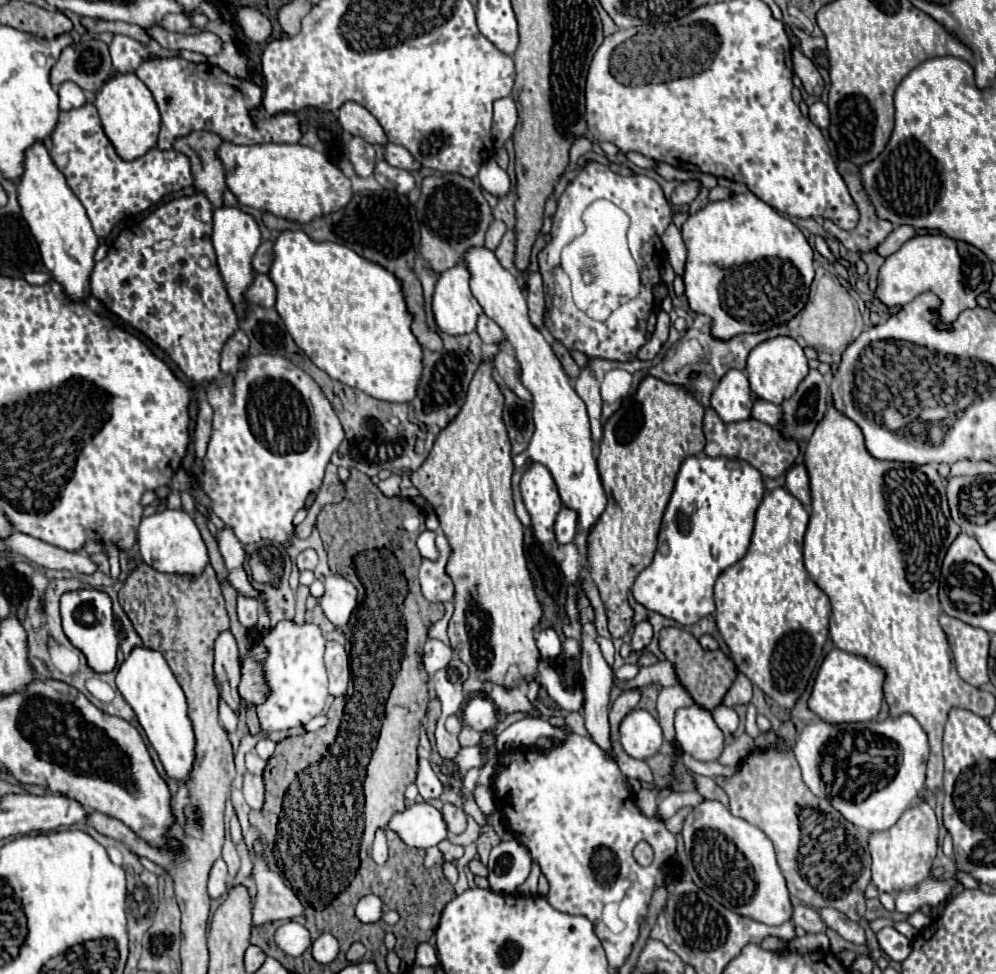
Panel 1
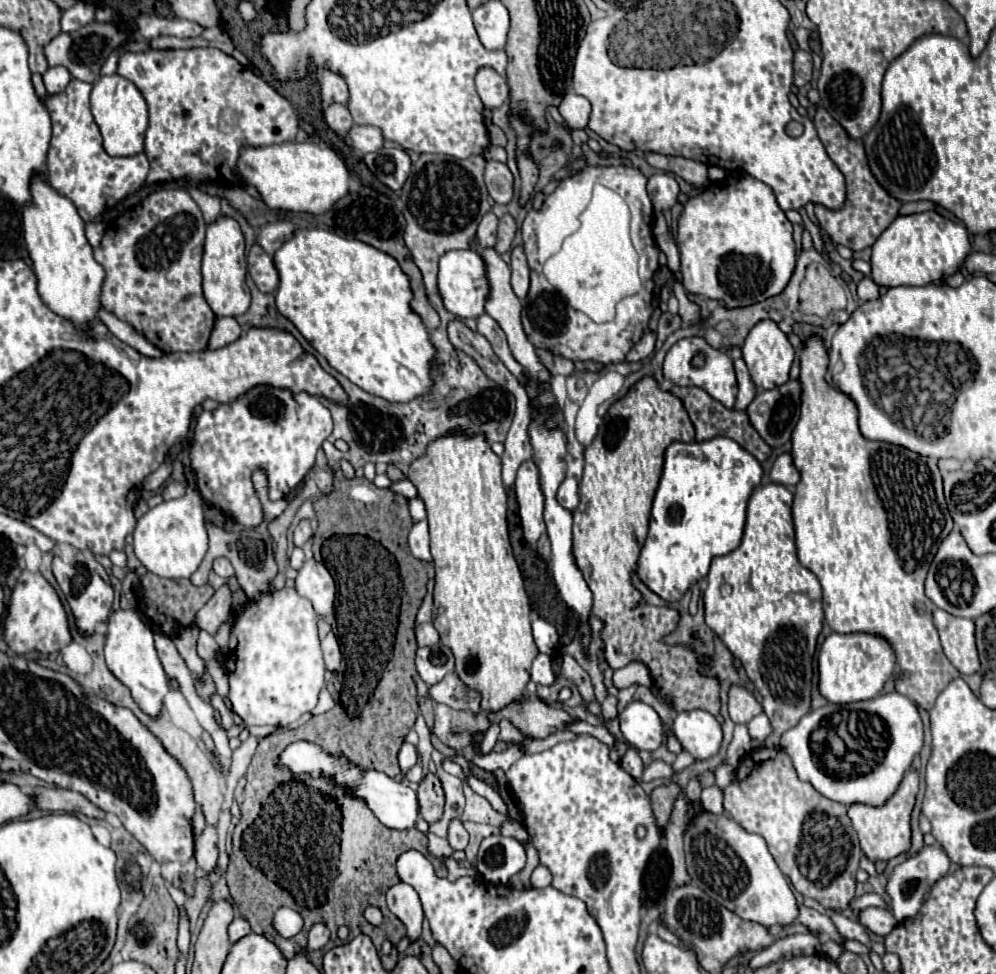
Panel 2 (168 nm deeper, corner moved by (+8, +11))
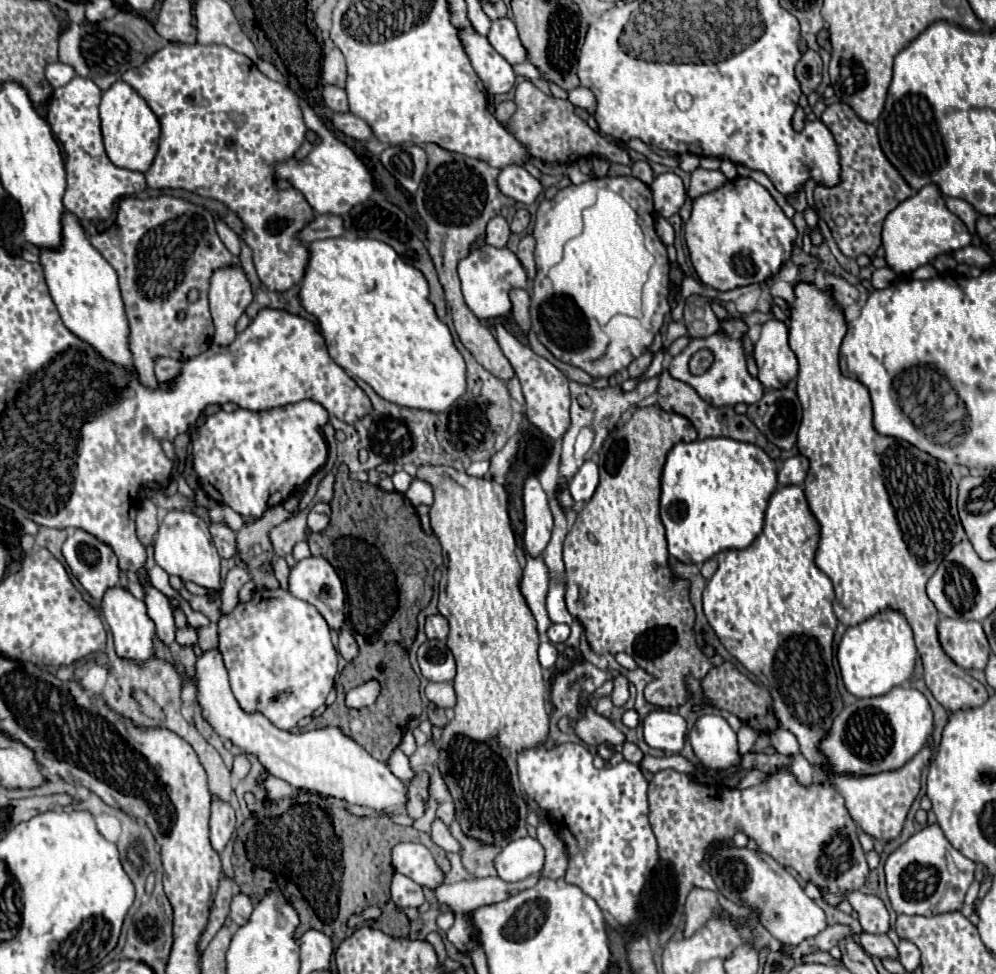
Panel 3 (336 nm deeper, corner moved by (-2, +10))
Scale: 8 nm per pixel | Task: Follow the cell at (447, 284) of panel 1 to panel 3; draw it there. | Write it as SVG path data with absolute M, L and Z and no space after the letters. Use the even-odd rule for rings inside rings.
M488 244L478 250L472 250L464 260L460 260L458 276L460 276L462 294L464 294L468 308L480 320L498 318L498 316L504 316L506 312L510 312L510 308L512 308L510 298L508 298L510 288L526 288L528 286L526 270L522 268L516 254L510 252L508 248L492 248Z

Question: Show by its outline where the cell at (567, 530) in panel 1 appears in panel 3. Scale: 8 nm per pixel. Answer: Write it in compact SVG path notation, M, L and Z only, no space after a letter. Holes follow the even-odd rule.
M590 460L582 464L582 468L572 476L568 488L576 502L588 502L598 486L598 466Z

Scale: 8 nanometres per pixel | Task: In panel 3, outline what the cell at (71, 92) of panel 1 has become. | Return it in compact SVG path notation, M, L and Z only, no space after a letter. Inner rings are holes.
M54 62L54 64L48 64L46 66L46 80L52 88L60 88L64 84L68 84L72 78L76 76L74 68L68 66L68 64L62 64L62 62Z

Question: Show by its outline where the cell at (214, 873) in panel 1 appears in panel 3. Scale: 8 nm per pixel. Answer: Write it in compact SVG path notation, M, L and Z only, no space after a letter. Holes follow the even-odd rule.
M212 800L212 816L210 816L210 842L212 848L222 854L230 836L234 834L234 810L226 802Z

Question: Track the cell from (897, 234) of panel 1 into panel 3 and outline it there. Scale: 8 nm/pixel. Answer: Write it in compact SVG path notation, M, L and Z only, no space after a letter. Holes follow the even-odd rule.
M946 198L946 206L948 206L950 212L954 212L970 228L970 232L974 232L974 224L976 224L978 214L968 202L964 202L960 198Z

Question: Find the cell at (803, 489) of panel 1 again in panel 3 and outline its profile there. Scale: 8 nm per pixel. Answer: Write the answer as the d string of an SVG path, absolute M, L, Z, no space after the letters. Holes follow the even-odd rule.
M792 456L782 464L782 470L778 472L778 484L780 486L788 486L788 484L796 484L800 486L806 478L808 472L808 460L804 456Z

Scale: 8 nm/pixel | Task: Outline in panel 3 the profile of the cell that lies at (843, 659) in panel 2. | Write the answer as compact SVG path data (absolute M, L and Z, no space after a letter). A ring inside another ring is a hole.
M896 610L880 612L866 622L852 626L844 632L838 644L838 666L842 674L842 682L850 694L856 698L872 698L888 694L892 688L902 686L910 680L914 662L916 662L916 646L912 638L912 628L904 620L904 616Z

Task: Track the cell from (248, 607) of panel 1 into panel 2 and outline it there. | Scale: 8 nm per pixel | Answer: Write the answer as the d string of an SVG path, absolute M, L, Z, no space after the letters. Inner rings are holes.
M226 557L214 559L214 571L216 571L220 577L226 577L226 579L234 575L234 567L232 567L232 563L230 563Z

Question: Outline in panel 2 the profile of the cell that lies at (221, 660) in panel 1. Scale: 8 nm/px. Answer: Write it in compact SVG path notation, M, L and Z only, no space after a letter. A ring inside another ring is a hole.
M222 585L220 589L216 589L210 601L196 613L196 625L200 629L206 629L210 635L214 635L220 623L224 623L230 617L230 609L232 609L230 603L232 603L232 593L228 585Z

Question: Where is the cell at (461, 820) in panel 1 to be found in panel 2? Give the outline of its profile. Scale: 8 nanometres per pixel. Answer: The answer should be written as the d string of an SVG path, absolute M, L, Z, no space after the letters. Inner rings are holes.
M426 773L426 777L418 783L416 795L418 795L420 817L428 823L438 821L444 811L444 791L440 787L438 777L432 773Z

